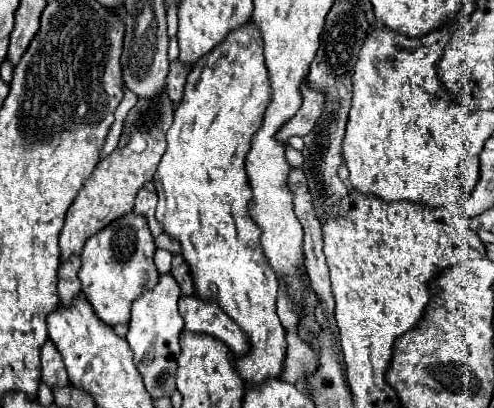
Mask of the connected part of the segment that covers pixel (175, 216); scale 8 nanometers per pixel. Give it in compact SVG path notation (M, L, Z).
M247 23L229 33L217 49L195 63L193 71L187 75L183 101L175 109L173 125L167 131L167 151L153 179L159 197L155 217L163 225L163 233L179 241L181 257L189 267L195 295L221 305L241 331L247 333L249 351L235 355L233 359L235 371L247 385L261 385L267 379L279 379L285 367L285 329L275 313L279 283L261 253L259 229L247 213L251 189L245 173L245 155L251 147L251 137L263 123L263 111L269 101L269 81L261 47L257 27Z

